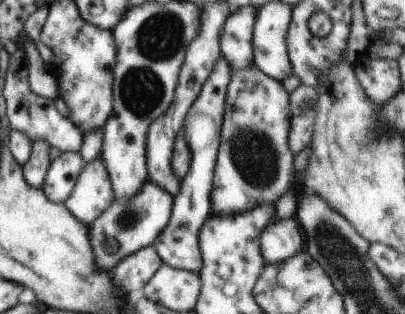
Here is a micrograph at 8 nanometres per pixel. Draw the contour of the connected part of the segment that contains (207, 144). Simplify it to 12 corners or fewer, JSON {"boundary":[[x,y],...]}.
{"boundary":[[220,54],[182,131],[192,159],[153,246],[197,274],[231,65]]}

